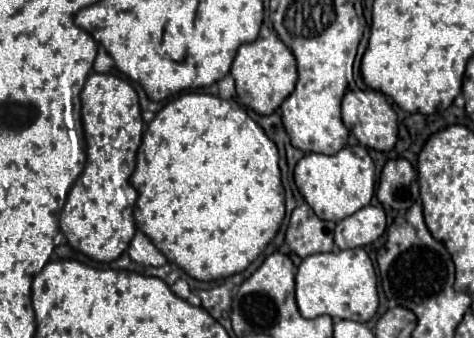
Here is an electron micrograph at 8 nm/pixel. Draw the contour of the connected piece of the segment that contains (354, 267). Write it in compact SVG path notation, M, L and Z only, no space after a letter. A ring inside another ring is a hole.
M363 248L353 250L335 250L327 254L311 254L297 268L297 308L303 318L331 316L341 320L367 322L373 318L379 306L377 296L377 274L371 258Z

